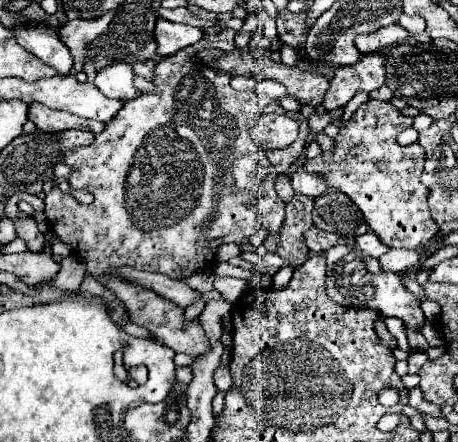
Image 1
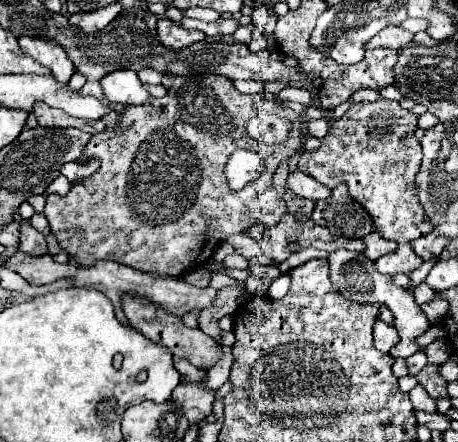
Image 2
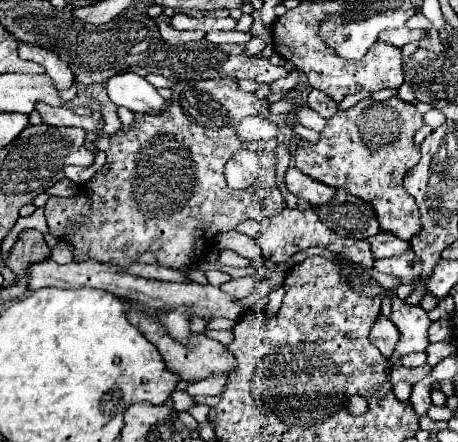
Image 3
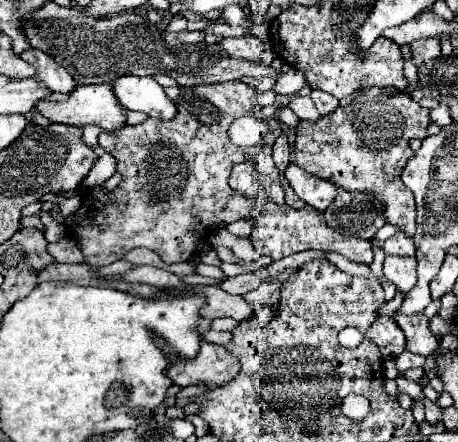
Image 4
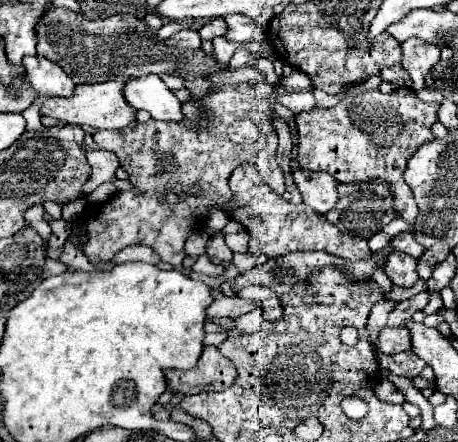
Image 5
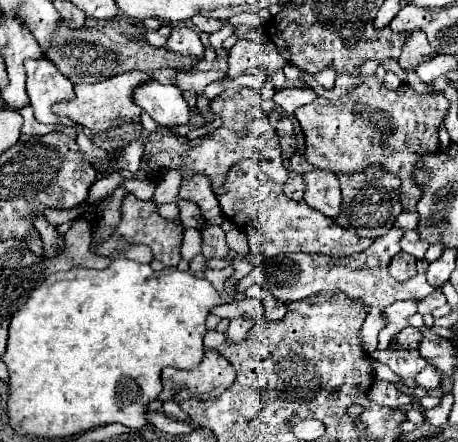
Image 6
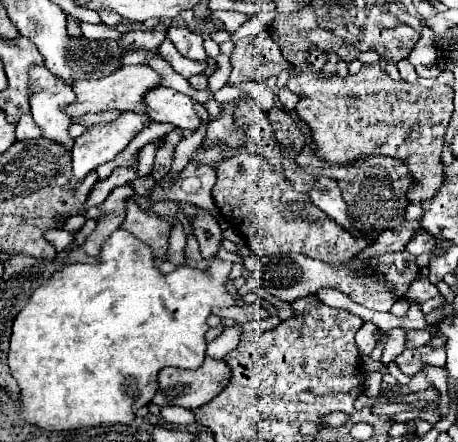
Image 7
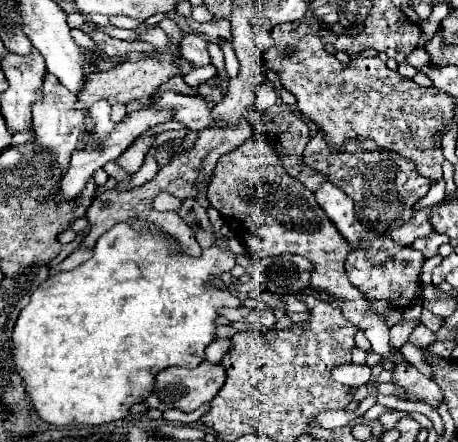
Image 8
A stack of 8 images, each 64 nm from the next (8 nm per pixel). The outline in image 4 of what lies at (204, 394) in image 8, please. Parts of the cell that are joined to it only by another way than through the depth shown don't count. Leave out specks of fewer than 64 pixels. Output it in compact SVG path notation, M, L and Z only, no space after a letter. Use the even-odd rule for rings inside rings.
M202 342L198 356L190 362L174 362L166 370L166 376L180 388L202 384L208 388L224 386L240 372L240 364L234 356L228 356L224 346Z

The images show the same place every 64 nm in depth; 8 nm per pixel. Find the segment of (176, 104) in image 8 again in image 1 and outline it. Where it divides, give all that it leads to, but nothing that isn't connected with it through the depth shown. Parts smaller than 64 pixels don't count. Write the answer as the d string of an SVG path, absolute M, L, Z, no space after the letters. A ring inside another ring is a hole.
M112 64L112 66L102 68L96 74L94 84L100 88L100 92L104 92L104 96L114 98L114 100L128 102L140 96L138 88L134 86L132 66L128 64Z

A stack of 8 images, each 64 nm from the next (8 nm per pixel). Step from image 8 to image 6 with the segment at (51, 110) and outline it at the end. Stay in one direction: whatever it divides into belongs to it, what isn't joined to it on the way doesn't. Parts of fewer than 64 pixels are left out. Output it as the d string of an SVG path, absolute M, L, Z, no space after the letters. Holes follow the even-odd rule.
M46 58L26 60L24 68L28 74L26 90L36 120L60 128L60 116L52 112L52 106L62 100L72 100L72 82L64 74L60 74L60 70L52 66Z

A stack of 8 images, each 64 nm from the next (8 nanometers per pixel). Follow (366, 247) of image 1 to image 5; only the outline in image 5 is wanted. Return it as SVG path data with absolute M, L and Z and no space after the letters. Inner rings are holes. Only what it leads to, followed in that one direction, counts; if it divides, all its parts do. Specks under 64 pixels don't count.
M402 232L402 234L394 236L394 238L392 238L392 246L394 246L396 250L400 250L400 252L406 252L406 254L414 256L414 258L424 256L424 246L416 242L416 238L412 236L412 232Z

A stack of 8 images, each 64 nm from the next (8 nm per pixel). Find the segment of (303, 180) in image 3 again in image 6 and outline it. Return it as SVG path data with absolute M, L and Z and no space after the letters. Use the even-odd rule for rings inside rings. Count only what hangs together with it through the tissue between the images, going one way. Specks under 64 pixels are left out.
M314 170L304 174L304 180L308 182L304 200L308 206L316 208L318 212L336 218L342 208L342 196L340 196L340 184L338 178L332 172L326 170Z

